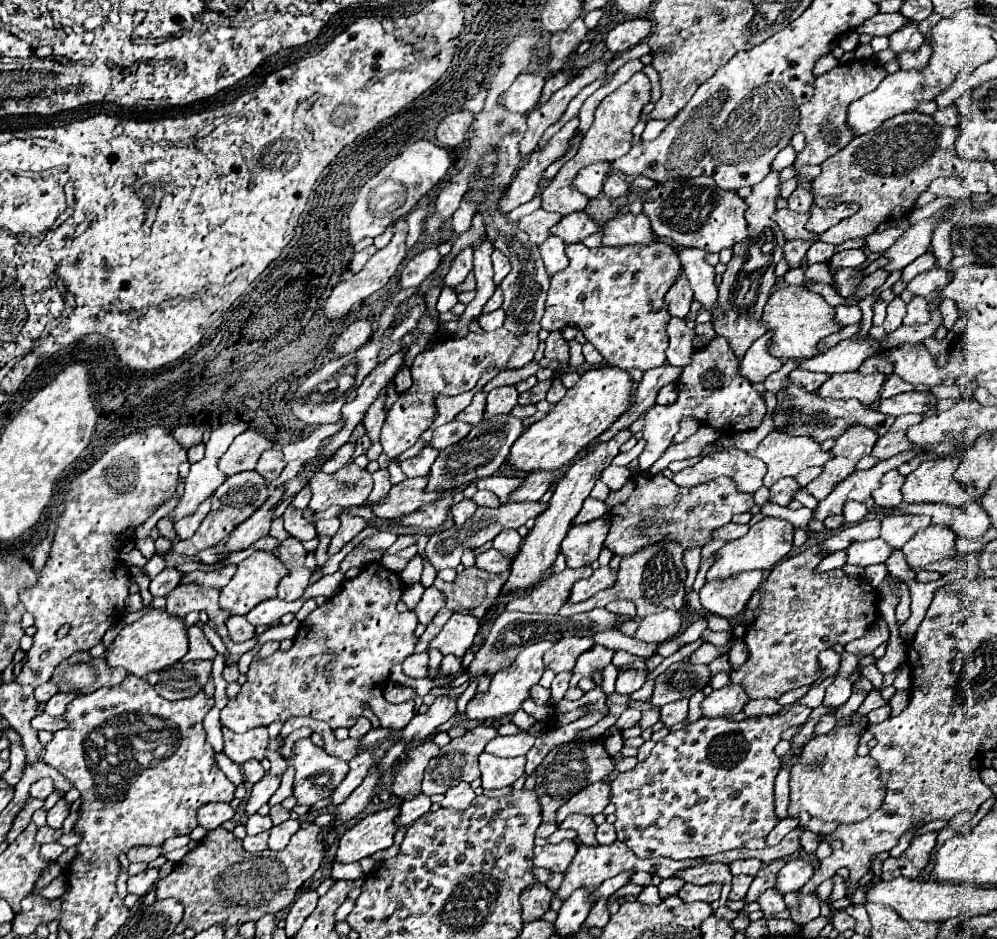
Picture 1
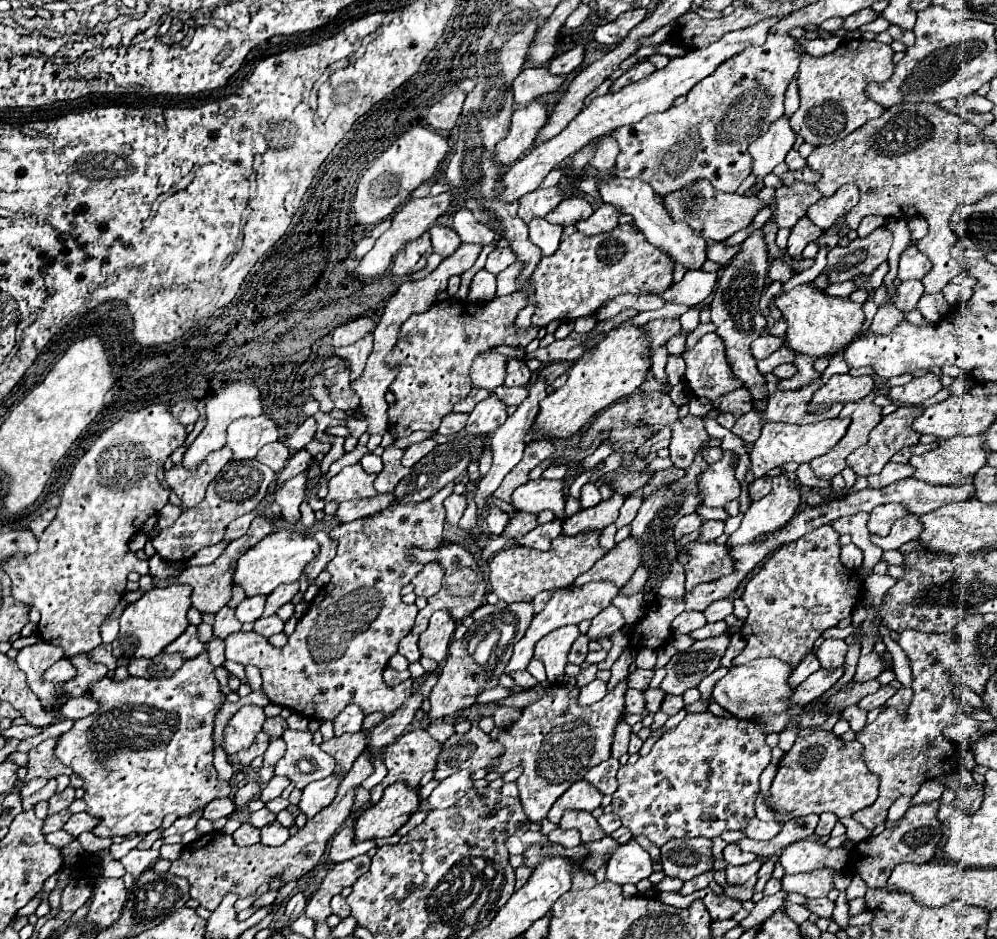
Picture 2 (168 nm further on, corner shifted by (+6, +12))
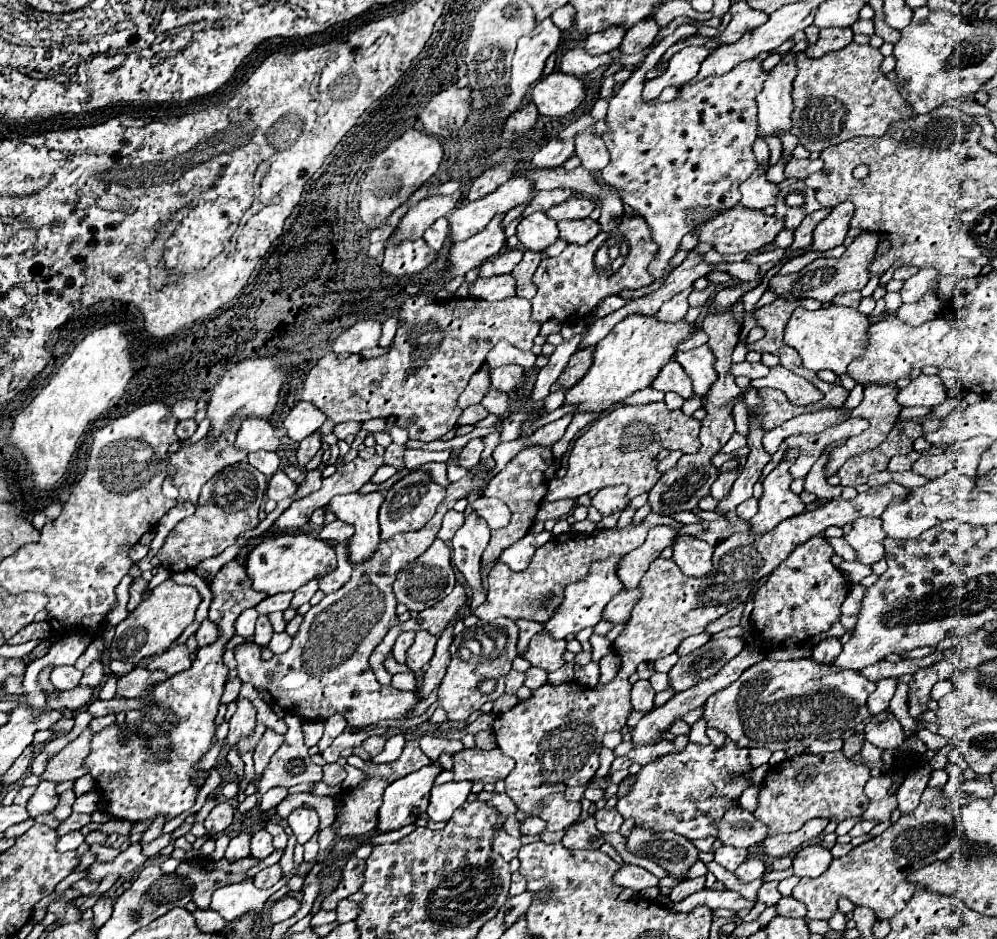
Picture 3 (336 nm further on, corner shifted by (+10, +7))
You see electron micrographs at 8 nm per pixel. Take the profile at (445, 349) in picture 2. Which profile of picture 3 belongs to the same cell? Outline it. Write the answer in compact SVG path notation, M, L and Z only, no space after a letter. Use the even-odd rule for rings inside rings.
M429 295L409 297L399 311L399 327L393 339L393 347L387 355L379 359L363 359L361 355L349 353L329 353L317 361L309 371L301 399L311 401L319 407L325 417L333 423L343 421L366 421L374 418L397 417L397 427L409 431L409 439L435 441L457 425L461 409L457 397L469 383L471 375L485 363L487 353L499 343L509 341L521 351L531 351L533 339L539 335L539 323L529 319L531 303L527 299L503 299L503 301L483 301L483 299L443 299L437 301Z

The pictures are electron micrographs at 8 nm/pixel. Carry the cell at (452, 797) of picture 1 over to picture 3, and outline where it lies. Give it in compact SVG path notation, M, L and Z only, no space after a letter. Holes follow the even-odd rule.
M449 781L431 789L431 803L427 809L429 819L433 821L449 821L461 803L467 801L471 793L469 781Z

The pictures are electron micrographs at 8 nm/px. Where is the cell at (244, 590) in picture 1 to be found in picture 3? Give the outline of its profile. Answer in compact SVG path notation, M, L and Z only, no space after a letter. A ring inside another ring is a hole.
M275 535L259 543L245 563L253 589L267 595L295 591L297 587L301 587L301 583L307 583L313 577L323 577L325 573L331 573L335 567L335 547L311 535Z

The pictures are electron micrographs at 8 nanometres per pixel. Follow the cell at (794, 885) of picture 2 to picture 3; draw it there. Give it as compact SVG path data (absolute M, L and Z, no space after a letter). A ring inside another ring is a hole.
M925 789L913 813L903 815L897 823L885 829L879 837L853 847L845 857L833 859L829 869L815 877L803 877L793 889L793 897L807 905L807 919L829 919L837 909L839 895L845 895L853 905L863 905L875 911L877 919L889 919L901 911L907 901L921 889L905 883L905 875L949 859L959 847L957 823L953 823L949 799L939 789Z

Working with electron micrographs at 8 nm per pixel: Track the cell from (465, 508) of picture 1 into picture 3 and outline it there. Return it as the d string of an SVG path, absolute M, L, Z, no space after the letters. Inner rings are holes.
M455 509L447 511L447 513L445 513L445 517L443 517L443 523L441 523L441 529L439 529L437 539L445 541L445 543L447 543L447 541L451 541L451 539L453 539L453 535L455 535L455 531L463 525L463 521L465 521L465 513L455 511Z

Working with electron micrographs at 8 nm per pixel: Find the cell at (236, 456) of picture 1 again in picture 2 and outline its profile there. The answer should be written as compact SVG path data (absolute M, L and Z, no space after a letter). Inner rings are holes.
M267 416L257 418L241 418L233 422L227 430L227 446L233 450L237 460L243 458L255 458L255 454L269 442L275 442L279 438L277 426Z

